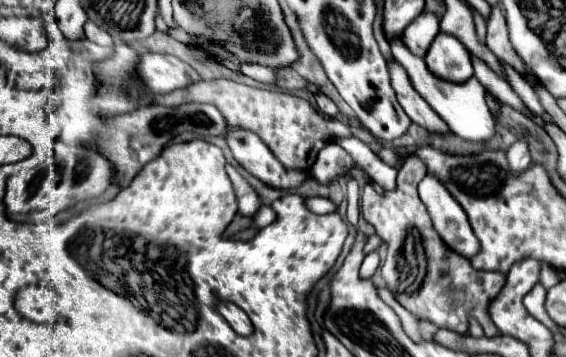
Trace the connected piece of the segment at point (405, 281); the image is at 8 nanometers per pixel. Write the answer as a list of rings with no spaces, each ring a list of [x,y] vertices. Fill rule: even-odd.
[[[409,155],[399,167],[397,187],[393,191],[379,195],[371,183],[367,183],[361,193],[361,215],[387,243],[387,259],[381,267],[383,279],[409,311],[421,315],[437,327],[465,335],[469,329],[469,319],[475,311],[475,319],[483,327],[485,337],[499,337],[499,329],[493,325],[493,321],[489,321],[489,303],[503,289],[505,275],[497,271],[473,269],[469,259],[461,257],[441,241],[431,223],[427,207],[417,195],[417,185],[425,173],[425,163],[417,155]],[[419,259],[423,259],[425,265],[419,265]]]

